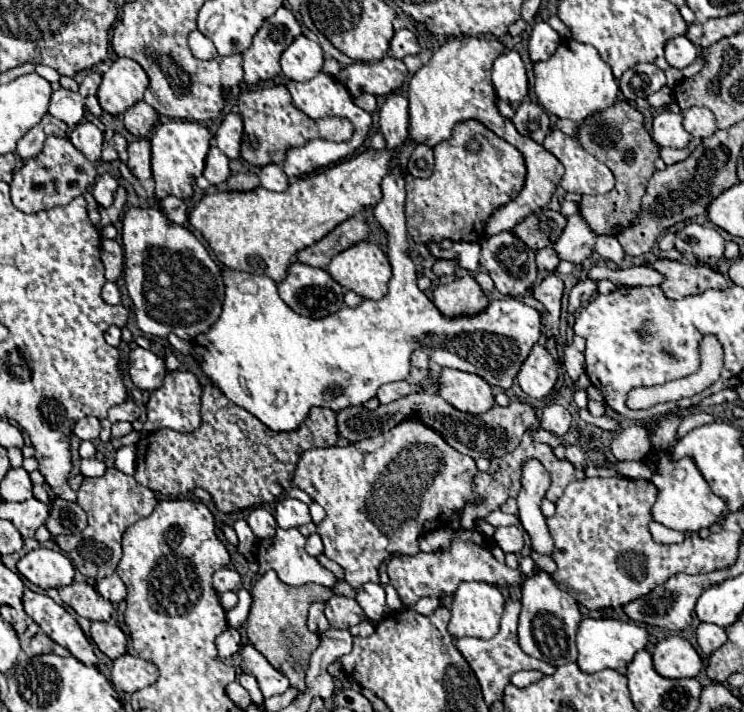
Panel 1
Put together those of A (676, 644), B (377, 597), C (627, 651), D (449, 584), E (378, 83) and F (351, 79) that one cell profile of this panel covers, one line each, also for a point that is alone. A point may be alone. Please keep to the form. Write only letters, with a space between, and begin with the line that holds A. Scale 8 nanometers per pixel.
A
B
C
D
E F

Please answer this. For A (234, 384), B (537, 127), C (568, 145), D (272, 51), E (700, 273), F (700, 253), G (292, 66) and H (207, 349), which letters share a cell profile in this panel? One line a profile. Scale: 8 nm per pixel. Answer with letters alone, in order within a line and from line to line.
A H
B
C
D
E
F
G

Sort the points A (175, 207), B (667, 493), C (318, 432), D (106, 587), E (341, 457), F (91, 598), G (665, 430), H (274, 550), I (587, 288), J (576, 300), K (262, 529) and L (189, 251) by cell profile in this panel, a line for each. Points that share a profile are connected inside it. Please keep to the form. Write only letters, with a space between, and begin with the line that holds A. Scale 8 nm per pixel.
A
B G
C
D
E
F
H
I J
K
L

